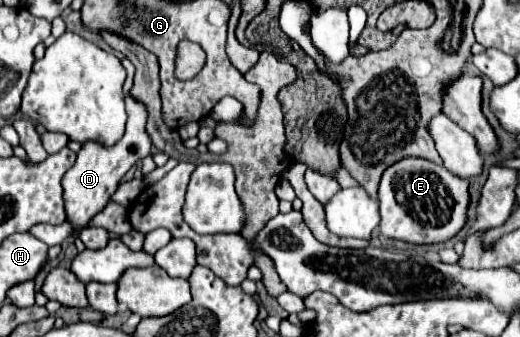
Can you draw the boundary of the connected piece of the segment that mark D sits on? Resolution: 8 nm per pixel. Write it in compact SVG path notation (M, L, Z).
M126 95L124 101L126 101L128 121L126 121L126 131L124 131L122 139L116 141L114 145L104 145L100 141L88 141L86 145L82 145L82 149L78 151L76 163L66 171L66 175L62 179L66 217L76 227L76 233L74 235L78 235L80 229L84 229L86 223L108 205L110 195L118 189L120 179L126 175L126 171L134 163L138 163L140 159L144 159L150 153L152 141L150 141L150 137L146 133L148 111L132 95Z

